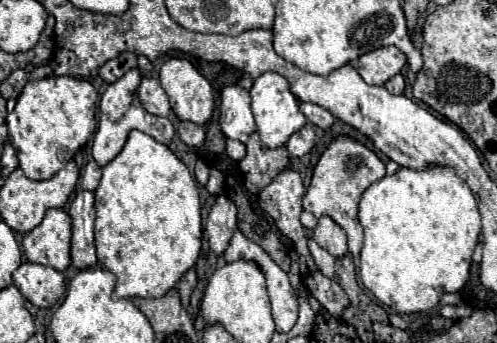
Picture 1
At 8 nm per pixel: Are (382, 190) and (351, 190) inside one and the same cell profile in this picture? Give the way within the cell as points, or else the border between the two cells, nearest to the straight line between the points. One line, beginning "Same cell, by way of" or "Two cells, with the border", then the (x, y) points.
Two cells, with the border (357, 261), (364, 239), (363, 228), (358, 216), (362, 194), (374, 182), (381, 180), (387, 175)

